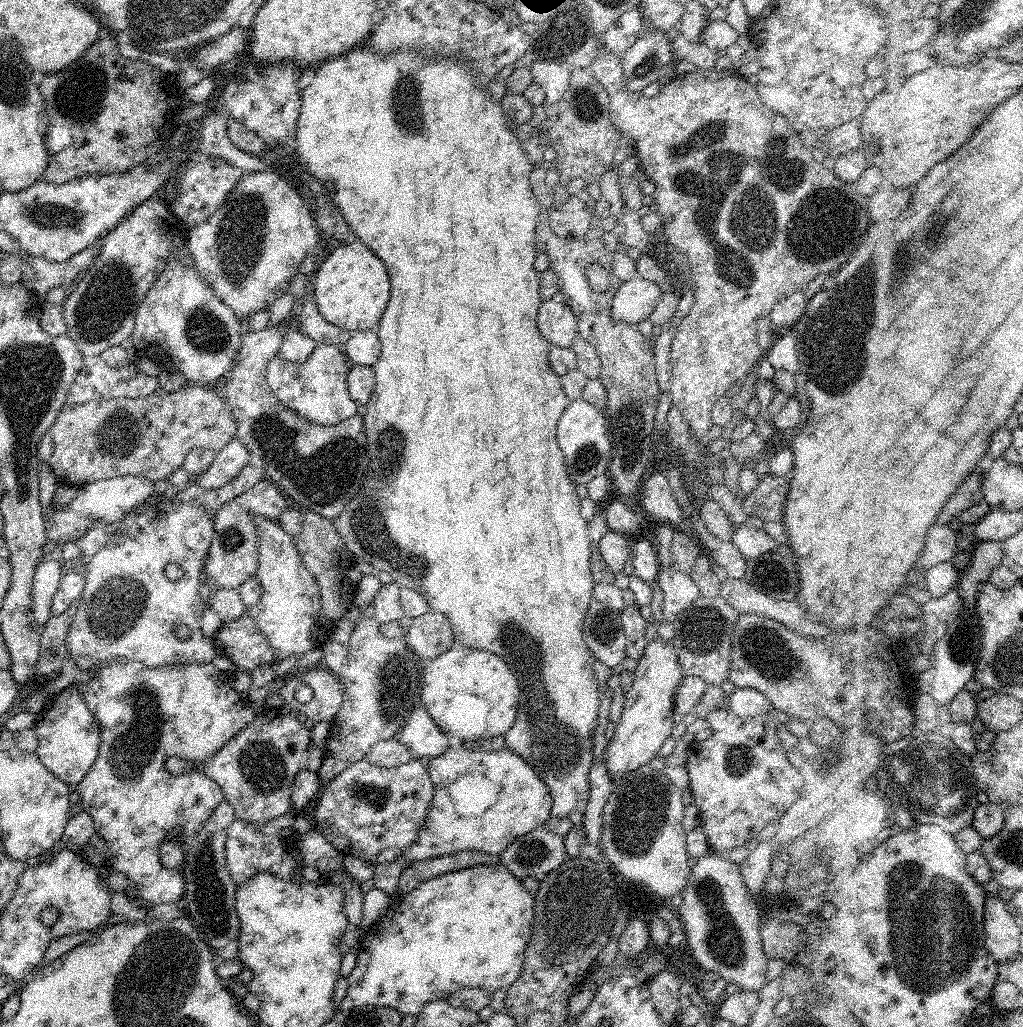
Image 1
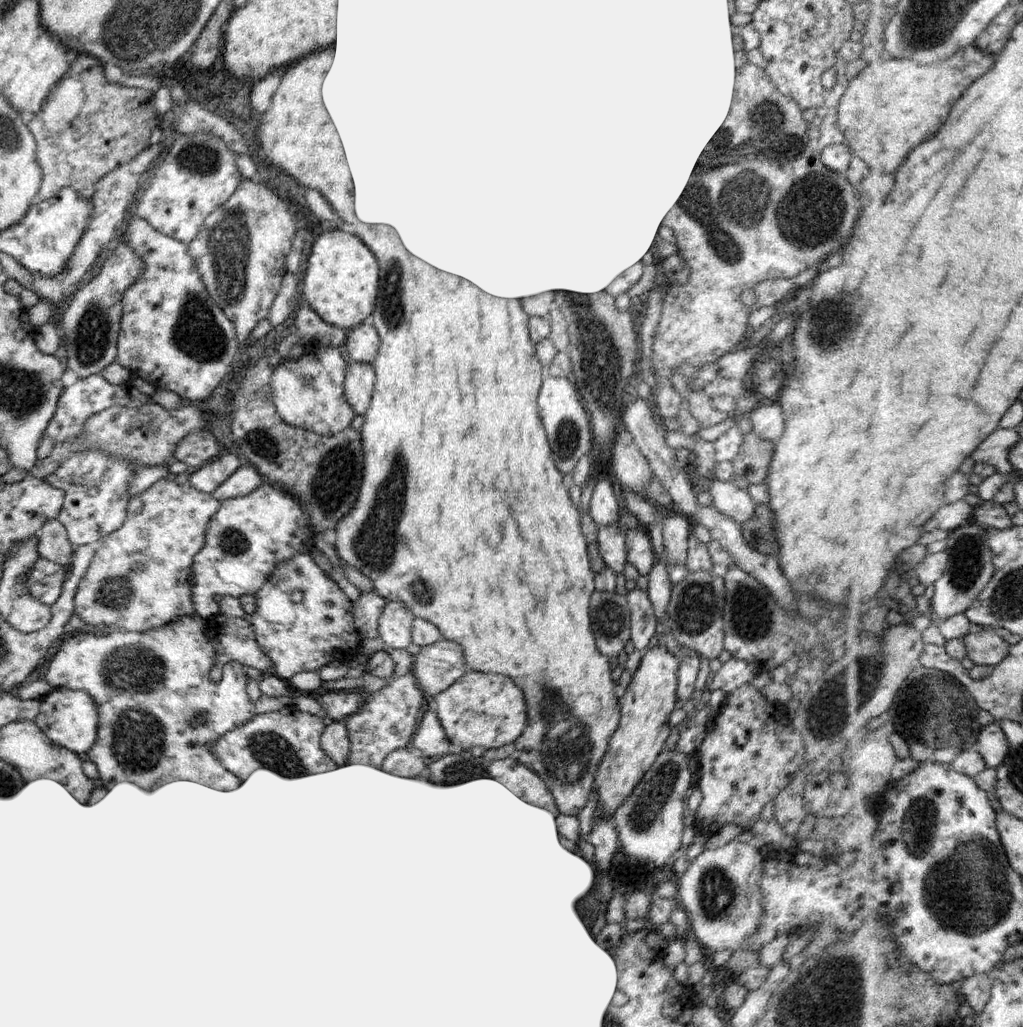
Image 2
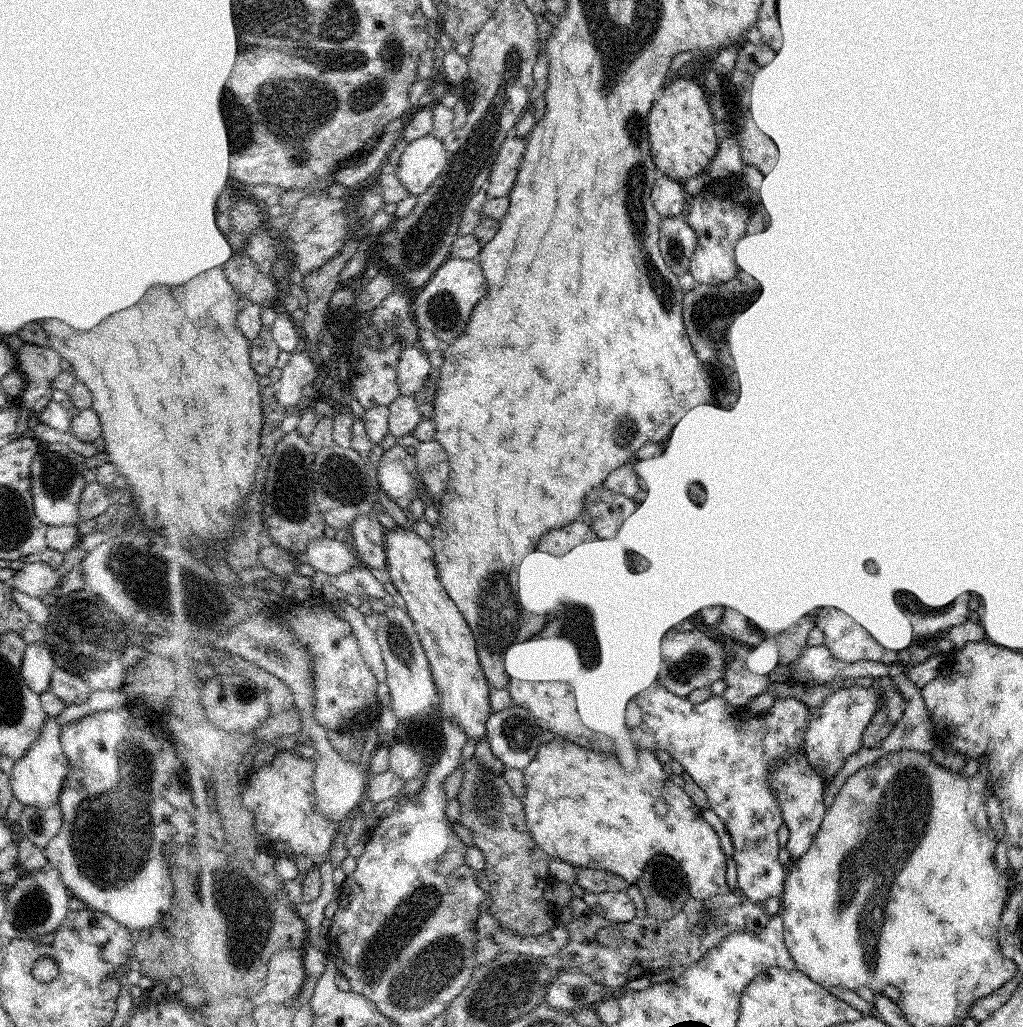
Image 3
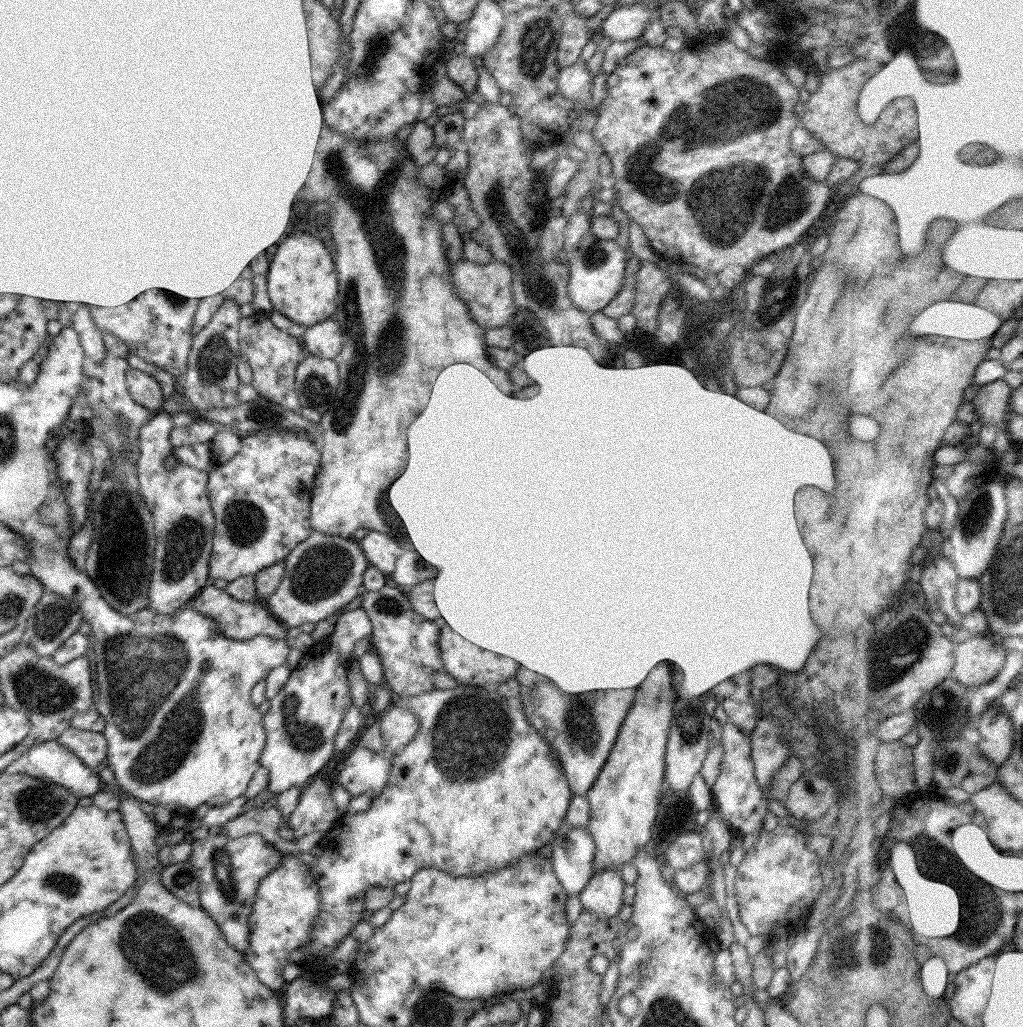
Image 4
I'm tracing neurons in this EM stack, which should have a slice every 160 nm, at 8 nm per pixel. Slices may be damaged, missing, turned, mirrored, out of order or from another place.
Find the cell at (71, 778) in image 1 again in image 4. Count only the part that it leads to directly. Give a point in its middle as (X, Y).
(91, 746)

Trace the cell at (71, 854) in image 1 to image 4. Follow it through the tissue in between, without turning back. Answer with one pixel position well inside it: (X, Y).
(81, 867)

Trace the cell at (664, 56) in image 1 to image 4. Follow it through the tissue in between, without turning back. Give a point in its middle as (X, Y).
(575, 83)

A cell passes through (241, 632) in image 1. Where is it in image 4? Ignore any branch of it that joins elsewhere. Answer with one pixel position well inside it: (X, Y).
(243, 621)

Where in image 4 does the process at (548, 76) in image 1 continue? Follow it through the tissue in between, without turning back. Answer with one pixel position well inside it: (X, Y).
(485, 26)

